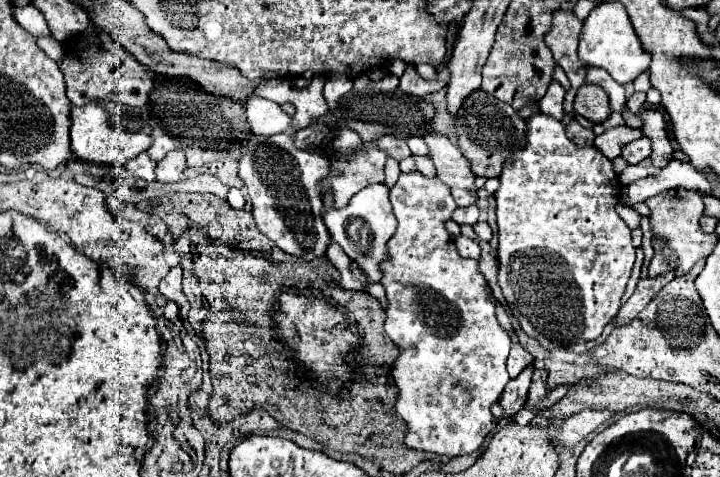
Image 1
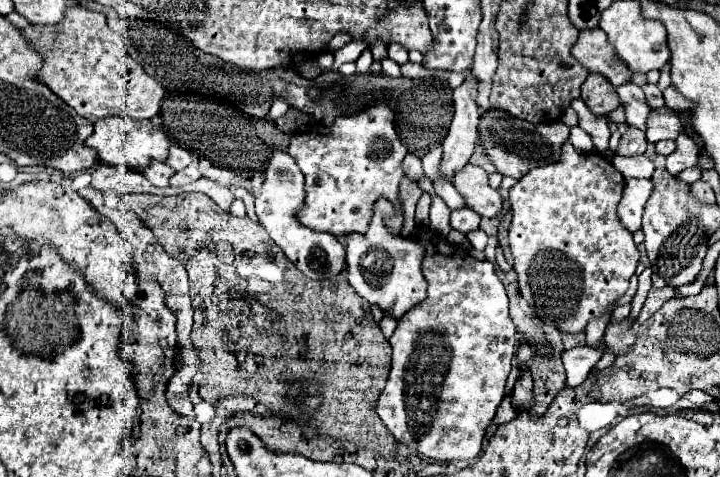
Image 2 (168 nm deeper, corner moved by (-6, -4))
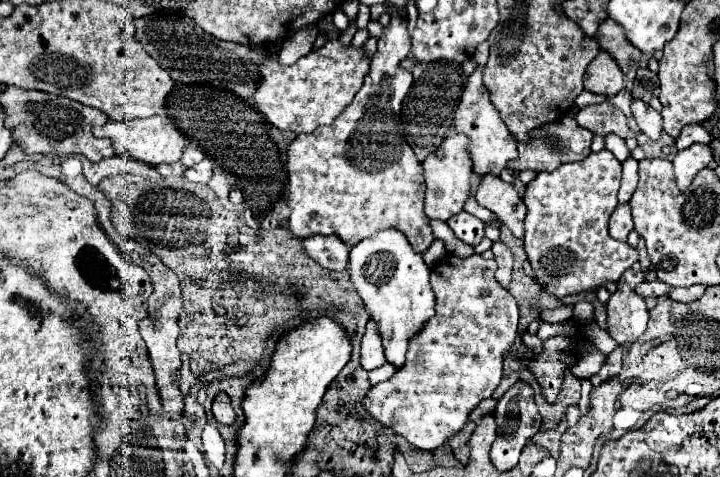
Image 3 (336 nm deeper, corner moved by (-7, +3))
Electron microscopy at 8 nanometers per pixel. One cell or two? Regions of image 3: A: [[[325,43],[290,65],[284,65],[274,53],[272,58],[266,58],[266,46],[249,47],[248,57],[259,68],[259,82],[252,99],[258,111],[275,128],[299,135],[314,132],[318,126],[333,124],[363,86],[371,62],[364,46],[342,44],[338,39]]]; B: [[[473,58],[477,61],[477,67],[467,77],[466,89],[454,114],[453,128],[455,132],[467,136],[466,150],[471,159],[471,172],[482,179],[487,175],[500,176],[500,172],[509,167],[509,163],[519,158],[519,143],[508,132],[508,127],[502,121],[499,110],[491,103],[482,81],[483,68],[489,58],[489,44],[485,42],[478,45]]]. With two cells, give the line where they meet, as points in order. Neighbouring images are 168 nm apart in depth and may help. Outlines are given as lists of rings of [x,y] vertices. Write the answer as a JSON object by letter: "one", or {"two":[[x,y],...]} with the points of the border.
{"A":"one","B":"one"}

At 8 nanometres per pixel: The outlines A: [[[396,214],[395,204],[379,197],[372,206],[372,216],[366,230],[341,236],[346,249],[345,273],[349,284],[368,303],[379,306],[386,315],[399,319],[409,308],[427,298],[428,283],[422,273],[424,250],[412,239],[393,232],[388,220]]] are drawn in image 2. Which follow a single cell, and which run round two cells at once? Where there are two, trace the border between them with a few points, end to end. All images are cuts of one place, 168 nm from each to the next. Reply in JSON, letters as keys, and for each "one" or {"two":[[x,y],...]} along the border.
{"A":"one"}

